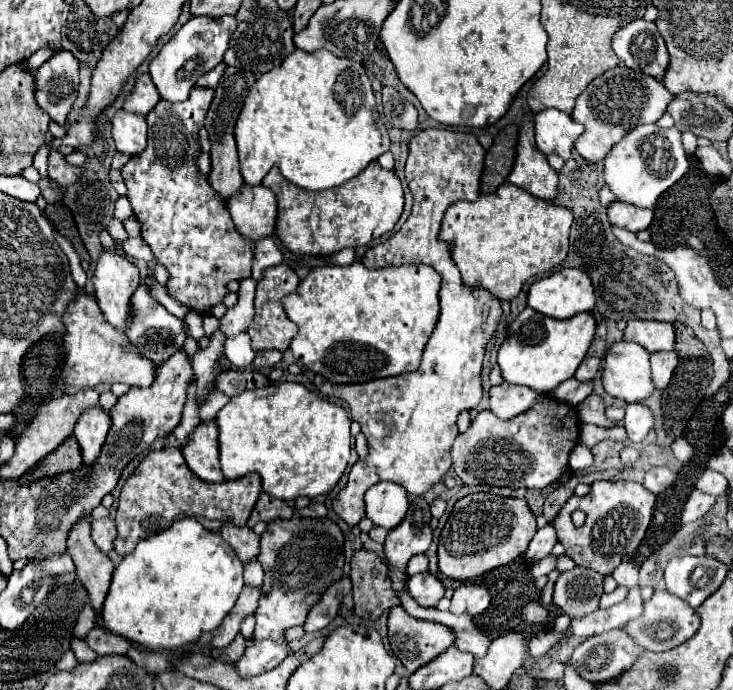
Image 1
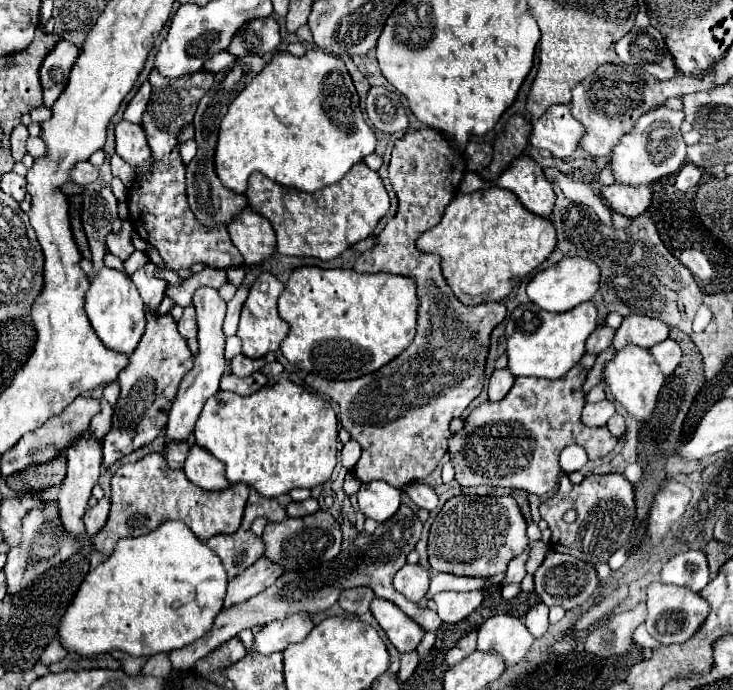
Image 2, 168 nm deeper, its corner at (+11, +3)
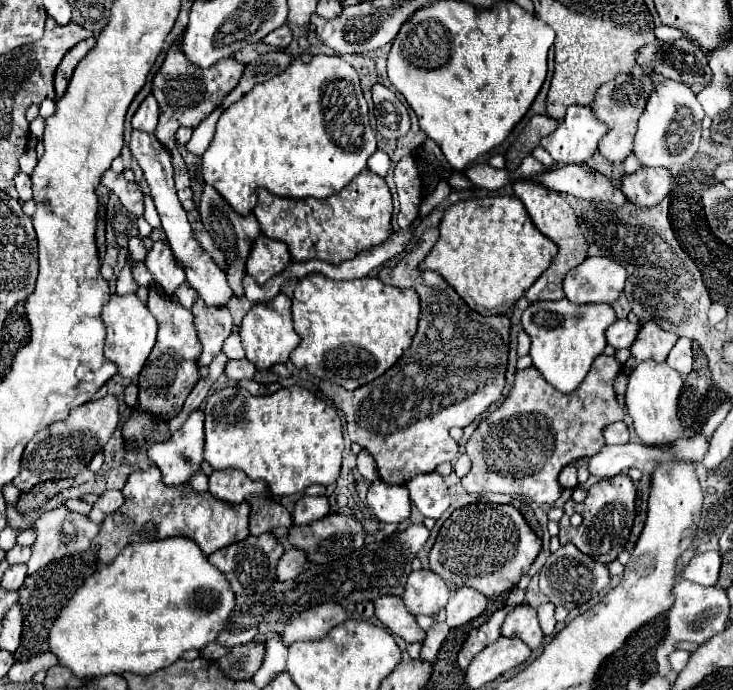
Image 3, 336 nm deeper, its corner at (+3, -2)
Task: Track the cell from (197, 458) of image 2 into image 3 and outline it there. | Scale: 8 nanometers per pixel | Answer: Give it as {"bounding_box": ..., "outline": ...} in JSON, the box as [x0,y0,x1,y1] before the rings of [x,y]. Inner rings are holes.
{"bounding_box":[209,471,267,503],"outline":[[[213,471],[209,475],[209,493],[227,503],[243,503],[251,495],[267,495],[267,487],[261,481],[251,481],[243,471]]]}

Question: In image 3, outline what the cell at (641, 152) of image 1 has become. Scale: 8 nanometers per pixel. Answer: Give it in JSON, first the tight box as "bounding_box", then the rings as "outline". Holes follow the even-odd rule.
{"bounding_box":[633,75,703,171],"outline":[[[649,75],[657,83],[657,91],[651,93],[643,115],[639,117],[639,131],[635,135],[633,155],[643,167],[665,167],[669,171],[683,167],[695,155],[701,139],[703,107],[697,103],[695,93],[685,83],[677,83],[659,75]]]}

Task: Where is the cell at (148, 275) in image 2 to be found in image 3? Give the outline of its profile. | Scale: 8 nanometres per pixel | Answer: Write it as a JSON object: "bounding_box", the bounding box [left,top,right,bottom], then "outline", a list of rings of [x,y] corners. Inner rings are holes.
{"bounding_box":[145,241,185,293],"outline":[[[161,241],[153,243],[153,249],[147,253],[145,257],[145,265],[149,269],[149,273],[153,275],[153,281],[167,293],[175,293],[175,289],[185,283],[185,271],[179,269],[173,263],[173,253],[169,251],[169,247]]]}

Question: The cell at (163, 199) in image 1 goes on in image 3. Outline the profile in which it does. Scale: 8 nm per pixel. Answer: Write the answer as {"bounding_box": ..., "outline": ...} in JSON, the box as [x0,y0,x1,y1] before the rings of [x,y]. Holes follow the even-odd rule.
{"bounding_box":[153,41,243,271],"outline":[[[179,41],[171,45],[169,53],[167,53],[167,59],[165,63],[161,65],[161,69],[157,71],[157,75],[153,77],[153,95],[155,99],[159,101],[159,125],[155,129],[155,137],[163,143],[163,147],[167,147],[167,151],[171,153],[171,161],[173,161],[173,167],[175,167],[175,189],[177,189],[177,197],[181,201],[181,205],[185,207],[187,211],[187,217],[189,217],[189,223],[193,227],[193,233],[195,233],[195,239],[201,243],[201,249],[205,253],[211,255],[211,259],[225,271],[227,265],[227,259],[225,259],[225,253],[217,249],[217,245],[213,243],[213,239],[207,235],[203,223],[199,221],[199,211],[197,211],[197,205],[193,201],[193,191],[191,191],[191,177],[189,177],[189,171],[187,171],[187,165],[177,149],[177,139],[175,139],[175,133],[179,127],[197,127],[203,119],[207,119],[215,107],[225,99],[225,95],[237,85],[241,73],[243,73],[243,63],[237,63],[235,59],[221,59],[219,63],[215,63],[213,67],[209,69],[201,69],[189,61],[185,61],[185,55],[181,53],[179,49]]]}

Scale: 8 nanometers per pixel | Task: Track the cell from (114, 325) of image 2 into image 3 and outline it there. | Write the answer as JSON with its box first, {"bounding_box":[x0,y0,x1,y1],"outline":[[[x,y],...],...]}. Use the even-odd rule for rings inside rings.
{"bounding_box":[103,293,157,379],"outline":[[[113,293],[103,307],[103,323],[107,329],[105,337],[105,357],[113,361],[119,367],[119,375],[127,379],[137,379],[141,373],[153,345],[155,345],[155,335],[157,335],[157,321],[151,315],[151,311],[145,307],[145,303],[135,295],[117,295]]]}

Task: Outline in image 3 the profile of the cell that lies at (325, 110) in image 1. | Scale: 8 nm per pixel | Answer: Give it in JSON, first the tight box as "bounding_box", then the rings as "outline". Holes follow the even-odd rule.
{"bounding_box":[201,55,377,215],"outline":[[[315,55],[309,63],[303,63],[301,59],[293,59],[293,63],[277,77],[265,81],[265,83],[259,83],[257,87],[253,87],[243,99],[239,99],[237,103],[233,103],[225,115],[219,117],[217,121],[217,133],[215,133],[215,139],[213,143],[209,145],[209,149],[205,151],[205,155],[201,157],[203,165],[203,179],[205,183],[213,185],[225,199],[227,203],[241,215],[247,215],[255,203],[257,203],[257,187],[265,187],[269,189],[273,195],[279,195],[279,197],[291,197],[291,199],[305,199],[305,197],[317,197],[317,199],[325,199],[333,193],[339,193],[355,175],[359,175],[365,165],[367,165],[367,159],[377,151],[377,139],[375,139],[375,133],[371,129],[371,123],[369,123],[369,107],[367,107],[367,101],[361,93],[361,87],[359,87],[359,75],[357,71],[347,63],[343,61],[341,57],[337,55]]]}

